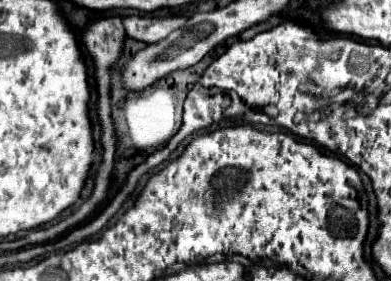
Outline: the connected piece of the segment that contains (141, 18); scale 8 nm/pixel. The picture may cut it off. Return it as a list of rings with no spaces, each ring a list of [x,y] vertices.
[[[131,15],[123,19],[125,31],[129,37],[145,43],[155,43],[183,27],[187,17],[149,17],[149,15]]]

